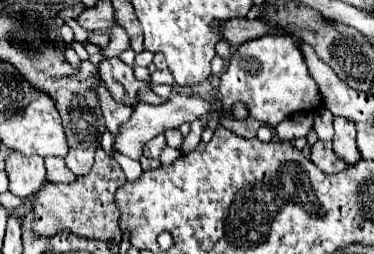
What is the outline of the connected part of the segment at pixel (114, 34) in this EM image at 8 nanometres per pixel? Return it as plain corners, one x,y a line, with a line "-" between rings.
122,27
108,29
108,35
110,35
110,43
96,55
98,57
96,63
104,61
108,57
116,57
116,55
120,55
122,51
126,51
130,47
130,37
128,37
128,33

